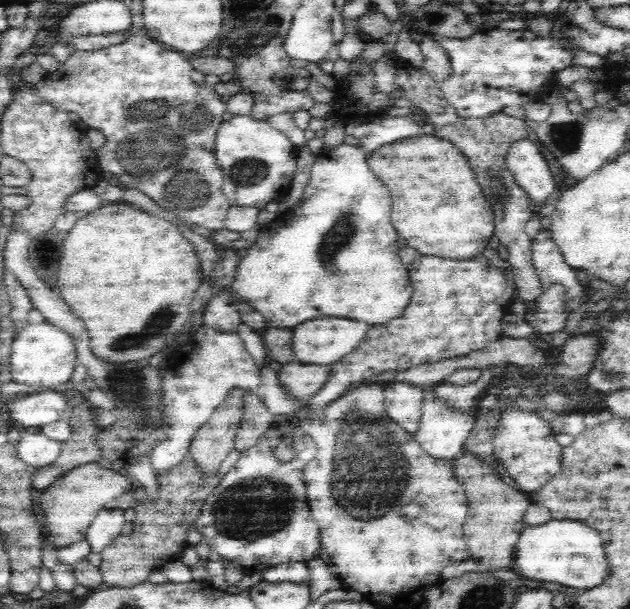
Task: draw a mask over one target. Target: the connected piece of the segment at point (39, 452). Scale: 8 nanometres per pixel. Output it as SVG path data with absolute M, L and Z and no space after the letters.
M27 430L22 432L16 452L25 465L40 468L52 464L58 458L61 447L62 444L49 439L43 433L31 433Z

